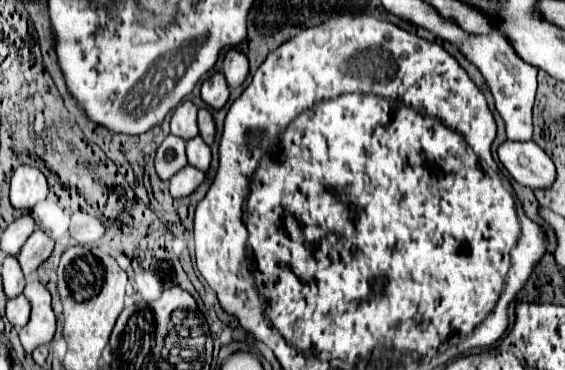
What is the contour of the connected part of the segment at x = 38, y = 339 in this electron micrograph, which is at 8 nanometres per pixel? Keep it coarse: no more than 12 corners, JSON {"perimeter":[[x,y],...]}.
{"perimeter":[[29,280],[31,318],[19,330],[25,352],[53,340],[51,294]]}

